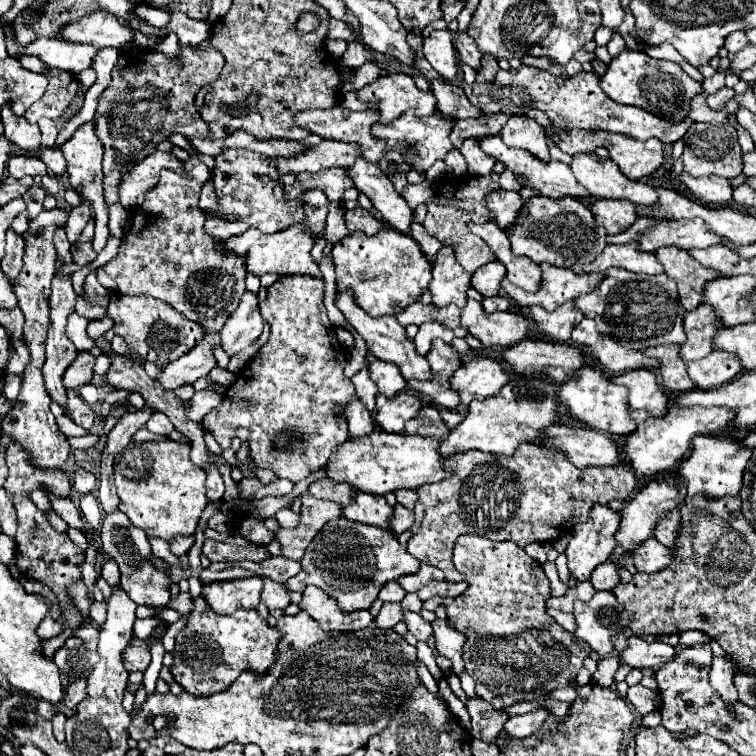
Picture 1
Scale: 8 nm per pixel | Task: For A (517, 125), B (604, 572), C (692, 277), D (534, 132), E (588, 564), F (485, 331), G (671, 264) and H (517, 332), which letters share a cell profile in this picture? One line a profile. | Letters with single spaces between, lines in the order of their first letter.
A D
B
C G
E
F H

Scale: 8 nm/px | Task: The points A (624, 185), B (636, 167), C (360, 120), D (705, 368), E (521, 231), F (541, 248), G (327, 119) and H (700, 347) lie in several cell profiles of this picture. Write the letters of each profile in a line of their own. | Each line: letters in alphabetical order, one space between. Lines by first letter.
A
B
C G
D
E F
H

